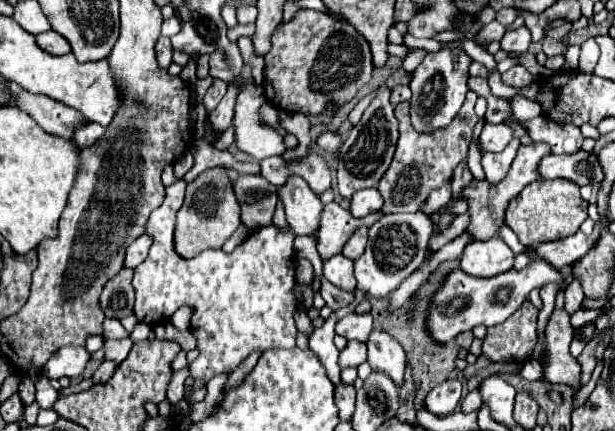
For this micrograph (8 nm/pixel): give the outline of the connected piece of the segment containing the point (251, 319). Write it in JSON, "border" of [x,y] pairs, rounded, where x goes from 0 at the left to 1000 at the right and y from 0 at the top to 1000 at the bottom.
{"border":[[[301,418],[285,422],[272,436],[268,469],[246,492],[239,510],[239,543],[249,548],[249,571],[233,613],[220,622],[216,668],[220,668],[220,733],[226,747],[252,756],[265,747],[265,738],[278,738],[294,710],[307,710],[314,719],[311,733],[311,770],[320,784],[320,812],[327,817],[317,840],[311,840],[311,877],[340,886],[356,868],[379,863],[408,817],[441,812],[441,807],[483,807],[483,756],[480,724],[486,701],[480,691],[480,585],[476,585],[476,543],[457,538],[450,524],[431,524],[411,534],[379,585],[356,580],[330,580],[317,599],[298,599],[288,589],[281,566],[285,534],[285,497],[298,478],[301,455]]]}

